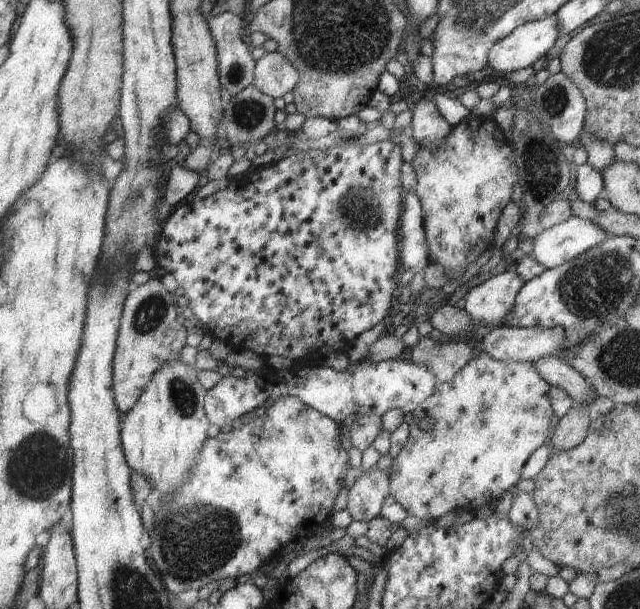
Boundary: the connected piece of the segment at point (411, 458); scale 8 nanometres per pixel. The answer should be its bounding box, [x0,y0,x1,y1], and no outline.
[389,353,552,521]

